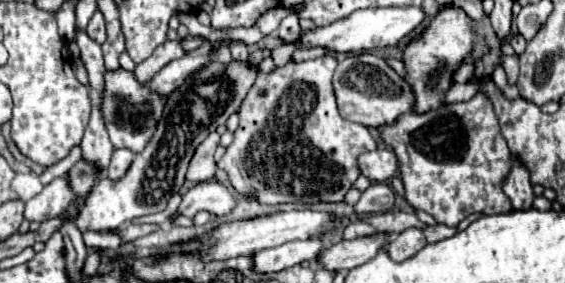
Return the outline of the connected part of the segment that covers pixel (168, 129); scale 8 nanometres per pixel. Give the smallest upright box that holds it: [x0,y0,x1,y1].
[77,60,257,232]

